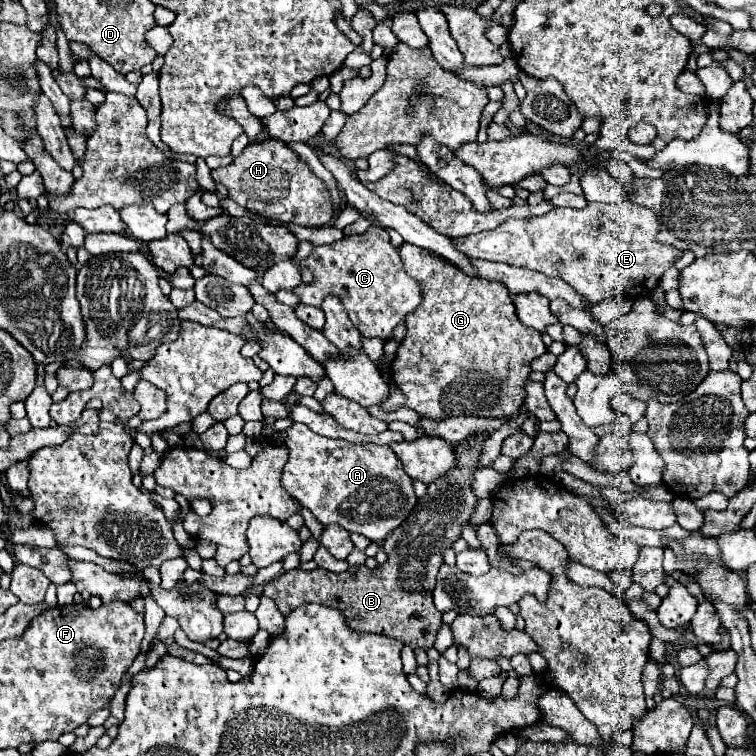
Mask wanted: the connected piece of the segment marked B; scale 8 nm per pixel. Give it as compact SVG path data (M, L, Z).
M488 434L470 436L454 448L458 468L430 484L428 492L416 502L410 516L386 538L386 564L380 564L374 570L366 566L350 566L340 574L324 568L316 568L312 572L294 568L266 582L262 596L274 600L284 616L306 602L318 602L342 610L348 624L360 632L384 634L410 648L432 648L442 624L442 612L432 604L432 588L442 564L442 552L460 538L460 528L468 522L478 500L470 488L470 474L478 468L478 450L484 438L488 438Z

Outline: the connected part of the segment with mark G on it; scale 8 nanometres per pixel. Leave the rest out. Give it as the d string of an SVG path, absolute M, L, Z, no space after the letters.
M402 244L400 256L406 272L422 284L422 304L406 316L408 334L400 342L398 354L392 362L392 376L400 390L406 394L406 406L420 416L444 420L446 416L484 416L484 418L510 418L524 404L524 384L530 376L530 362L546 352L538 332L526 328L514 310L508 288L502 282L488 282L466 276L458 266L444 262L438 254Z

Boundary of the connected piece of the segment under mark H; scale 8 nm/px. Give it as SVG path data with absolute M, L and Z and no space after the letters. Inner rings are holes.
M272 138L248 144L232 164L212 170L212 180L224 184L232 200L242 208L268 218L294 222L306 228L320 228L332 220L332 206L322 180L314 176L286 144Z

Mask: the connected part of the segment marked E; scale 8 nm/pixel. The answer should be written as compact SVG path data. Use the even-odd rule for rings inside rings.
M630 200L618 204L588 204L586 208L554 208L544 216L536 218L510 218L494 230L486 230L480 234L470 234L464 238L454 238L454 246L470 258L482 258L492 262L506 262L512 266L524 266L530 270L544 272L546 276L562 278L568 282L580 296L584 296L586 304L596 304L604 298L638 298L648 296L660 282L660 276L666 268L674 264L682 252L672 244L658 244L658 218L650 208L642 208Z

